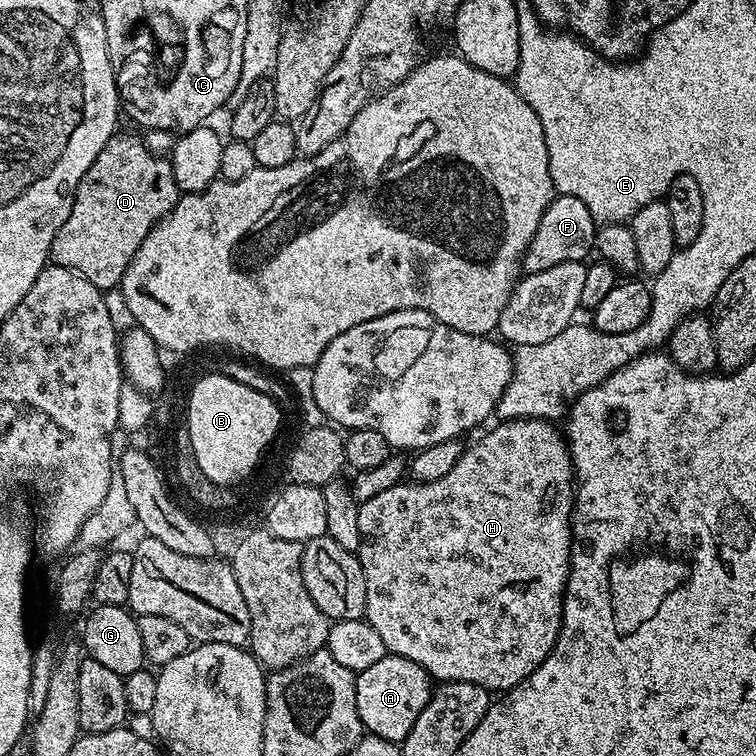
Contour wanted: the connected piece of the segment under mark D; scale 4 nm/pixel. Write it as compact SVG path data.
M113 134L90 166L86 170L86 174L82 178L82 182L76 191L76 201L72 203L70 214L66 218L66 222L58 230L58 234L52 243L52 251L50 253L51 259L59 264L62 268L69 268L71 272L77 272L80 276L91 282L96 288L101 290L115 289L119 285L120 279L123 276L125 266L131 260L131 256L136 252L141 241L144 240L146 234L152 229L153 225L157 223L175 206L177 200L180 199L182 193L178 185L174 182L174 174L172 173L171 163L163 155L156 155L147 148L145 141L140 136L120 136L121 134Z

